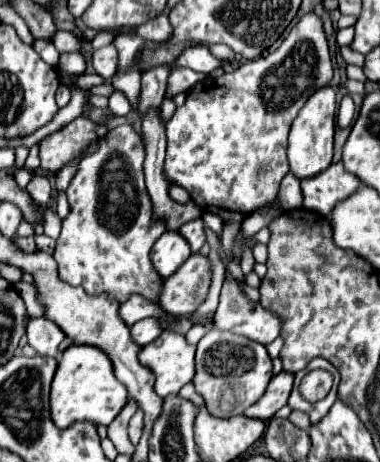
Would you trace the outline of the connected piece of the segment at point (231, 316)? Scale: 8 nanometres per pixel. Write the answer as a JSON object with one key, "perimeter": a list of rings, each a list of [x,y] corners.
{"perimeter":[[[220,243],[220,256],[225,265],[225,277],[224,286],[222,286],[222,294],[220,294],[220,304],[218,304],[218,310],[216,310],[216,316],[214,316],[214,326],[220,328],[220,330],[230,330],[234,334],[242,334],[250,340],[256,340],[260,344],[270,344],[272,340],[276,340],[280,336],[280,328],[282,328],[282,322],[278,318],[278,314],[274,314],[272,310],[266,310],[262,308],[260,302],[252,302],[248,300],[242,290],[236,286],[236,282],[232,278],[230,271],[227,269],[226,255],[223,253],[222,245]]]}

